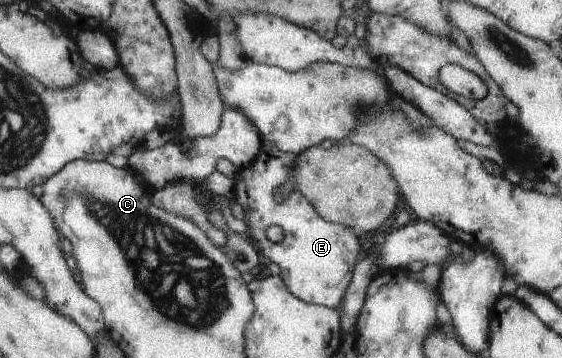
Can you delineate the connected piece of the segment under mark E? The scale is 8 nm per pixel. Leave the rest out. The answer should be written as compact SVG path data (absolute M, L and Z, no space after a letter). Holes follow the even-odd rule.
M263 143L260 153L256 155L251 165L238 171L235 177L234 199L238 202L246 213L246 222L249 227L248 235L251 240L257 242L258 250L264 257L278 264L280 267L280 277L284 280L286 287L295 298L301 299L307 304L318 304L333 310L340 309L343 297L350 281L352 281L354 266L358 263L358 253L360 244L358 238L349 227L344 225L334 225L322 219L312 204L296 190L288 193L284 199L276 199L276 191L290 179L293 162L297 154L289 154L280 151L276 146ZM277 225L283 229L284 239L279 243L272 243L265 234L267 227Z

